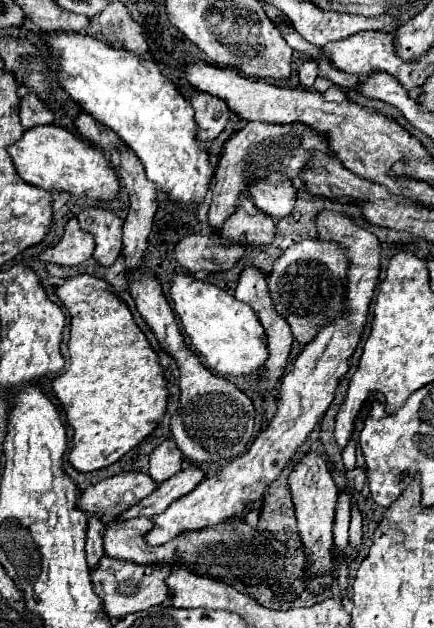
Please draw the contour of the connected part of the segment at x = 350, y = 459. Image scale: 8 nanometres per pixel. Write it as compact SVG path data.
M352 433L352 437L351 437L348 445L346 446L346 448L342 452L342 461L343 461L346 472L351 471L352 469L355 468L355 463L356 463L356 442L353 438L353 433Z

